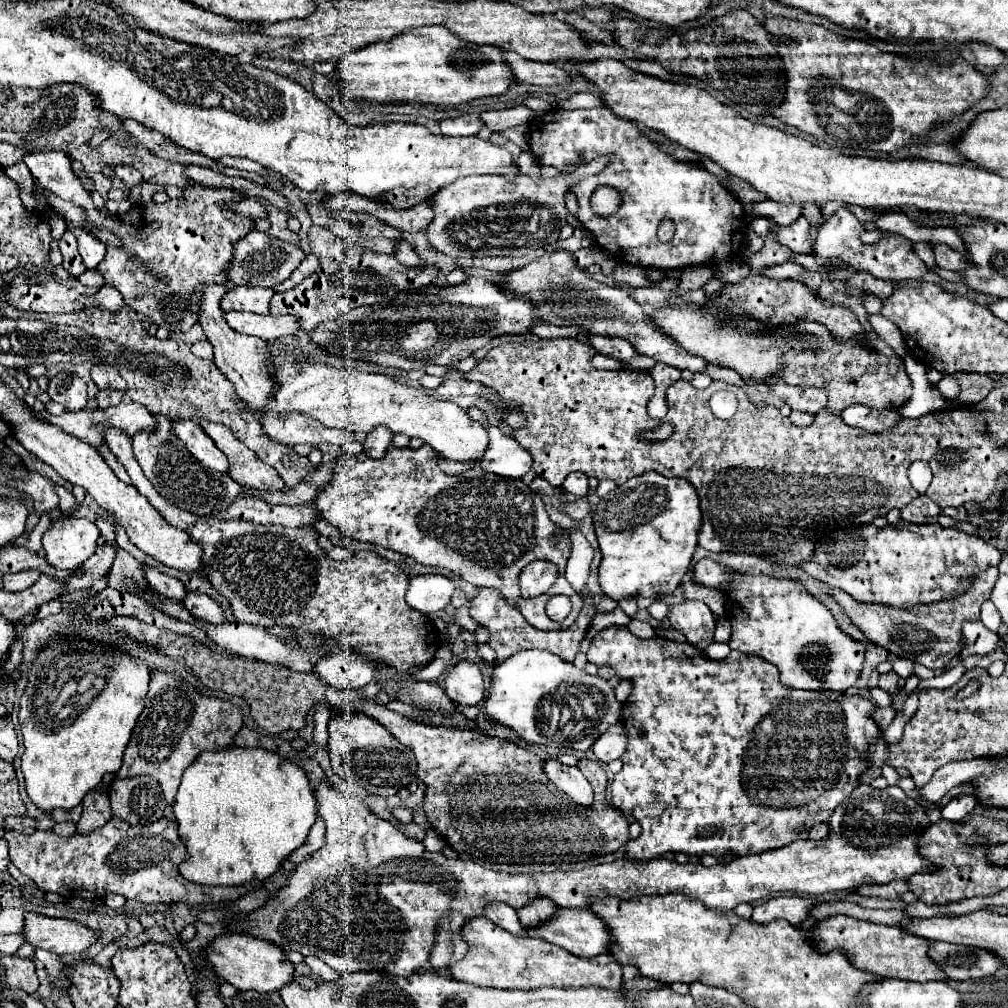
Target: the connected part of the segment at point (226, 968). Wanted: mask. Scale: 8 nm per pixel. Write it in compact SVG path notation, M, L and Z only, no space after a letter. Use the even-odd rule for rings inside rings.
M219 935L205 947L207 961L217 969L217 975L235 985L239 991L281 991L291 983L295 965L287 959L285 951L271 941L263 941L249 935Z

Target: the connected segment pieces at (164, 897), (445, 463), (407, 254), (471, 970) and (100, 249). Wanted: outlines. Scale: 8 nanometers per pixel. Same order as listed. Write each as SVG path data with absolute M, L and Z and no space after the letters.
M161 817L159 821L151 825L129 825L123 819L111 819L101 829L95 829L87 835L75 833L71 837L61 837L57 833L49 831L35 831L33 835L23 835L19 831L5 831L5 841L9 843L9 855L13 865L33 879L41 891L59 893L63 897L95 897L105 899L109 893L119 893L127 901L135 899L141 903L185 903L189 907L199 907L207 903L225 903L235 901L243 897L245 893L255 889L255 883L245 883L239 887L203 887L195 885L191 881L185 881L183 875L179 875L179 863L187 857L187 847L183 847L183 841L179 839L177 823Z
M437 459L437 465L439 469L443 469L447 475L455 475L455 473L463 473L465 469L473 469L474 467L478 468L478 462L456 462L453 459Z
M401 239L401 241L397 243L395 255L397 255L397 259L399 259L403 265L419 265L419 263L421 263L421 257L419 257L419 253L415 251L415 247L413 247L409 241L405 241L405 239Z
M487 917L469 919L463 925L463 937L469 951L461 963L449 967L453 979L471 983L477 987L495 989L539 989L539 987L599 987L621 993L623 967L611 955L599 955L595 959L579 959L569 951L533 937L517 937L509 931L493 925Z
M72 224L68 225L67 228L72 231L77 238L78 250L86 268L96 268L105 256L105 245Z

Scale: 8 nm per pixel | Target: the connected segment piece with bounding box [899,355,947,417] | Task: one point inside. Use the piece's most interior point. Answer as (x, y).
(926, 398)

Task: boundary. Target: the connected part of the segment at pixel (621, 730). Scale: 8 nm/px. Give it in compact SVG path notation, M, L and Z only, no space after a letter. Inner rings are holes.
M615 723L609 727L607 733L603 733L591 747L595 757L603 763L609 763L613 759L621 759L621 755L627 751L627 733L623 723Z

